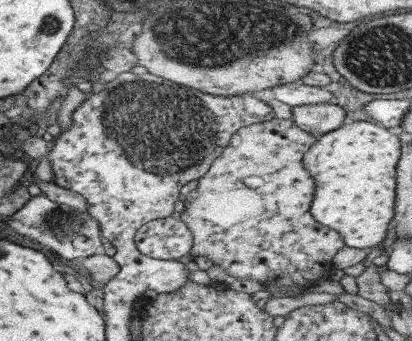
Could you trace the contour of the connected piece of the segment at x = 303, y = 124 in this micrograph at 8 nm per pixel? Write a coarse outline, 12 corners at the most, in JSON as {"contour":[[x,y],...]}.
{"contour":[[335,103],[292,107],[291,120],[314,138],[346,113]]}

